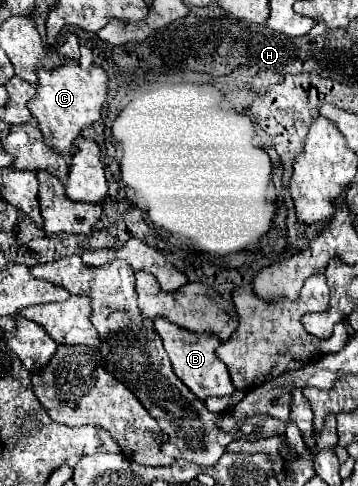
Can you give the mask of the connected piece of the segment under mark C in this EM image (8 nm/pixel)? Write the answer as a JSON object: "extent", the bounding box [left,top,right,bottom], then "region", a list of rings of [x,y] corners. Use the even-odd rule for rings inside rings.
{"extent":[28,58,108,156],"region":[[[66,58],[62,66],[44,70],[38,68],[38,86],[36,86],[36,98],[28,102],[28,110],[38,122],[38,128],[50,148],[54,148],[61,155],[73,156],[76,147],[73,141],[80,134],[84,126],[94,124],[100,120],[102,104],[106,100],[106,82],[108,76],[100,66],[90,66],[88,70],[82,70],[76,60]]]}

